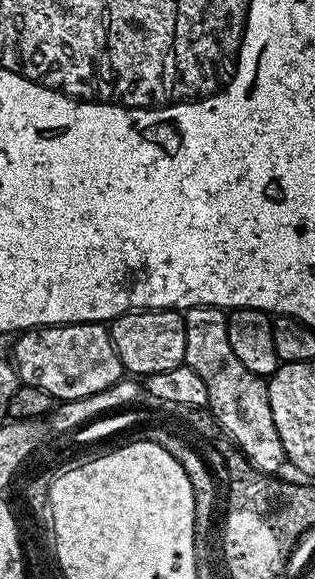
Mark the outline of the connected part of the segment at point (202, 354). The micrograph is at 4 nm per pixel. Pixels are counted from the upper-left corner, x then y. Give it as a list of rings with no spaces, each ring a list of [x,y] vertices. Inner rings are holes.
[[[187,307],[184,311],[186,332],[184,333],[184,349],[186,350],[185,366],[196,369],[196,373],[208,388],[208,411],[214,414],[221,430],[237,443],[238,448],[246,455],[252,466],[258,471],[267,473],[281,472],[283,463],[287,462],[286,454],[280,441],[280,433],[276,433],[276,421],[272,421],[272,405],[268,401],[268,383],[263,376],[244,369],[244,364],[232,353],[232,345],[228,345],[227,312],[220,307]]]

